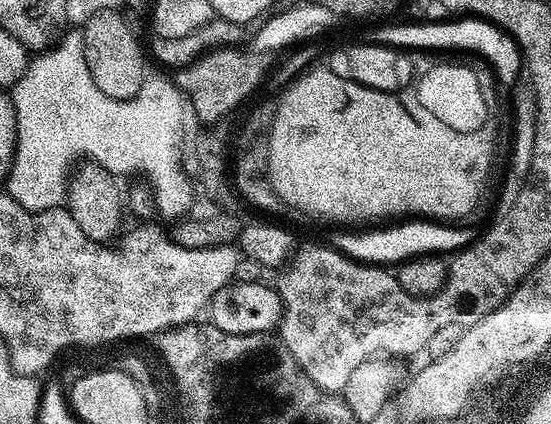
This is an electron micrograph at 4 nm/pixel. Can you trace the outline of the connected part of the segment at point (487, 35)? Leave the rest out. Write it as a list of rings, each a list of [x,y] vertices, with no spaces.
[[[455,16],[450,20],[419,20],[412,26],[383,26],[373,36],[376,43],[394,47],[409,48],[420,46],[423,50],[472,50],[480,54],[495,69],[495,74],[503,82],[511,82],[520,77],[523,70],[523,56],[514,38],[499,26],[487,22],[484,18],[474,16]]]

